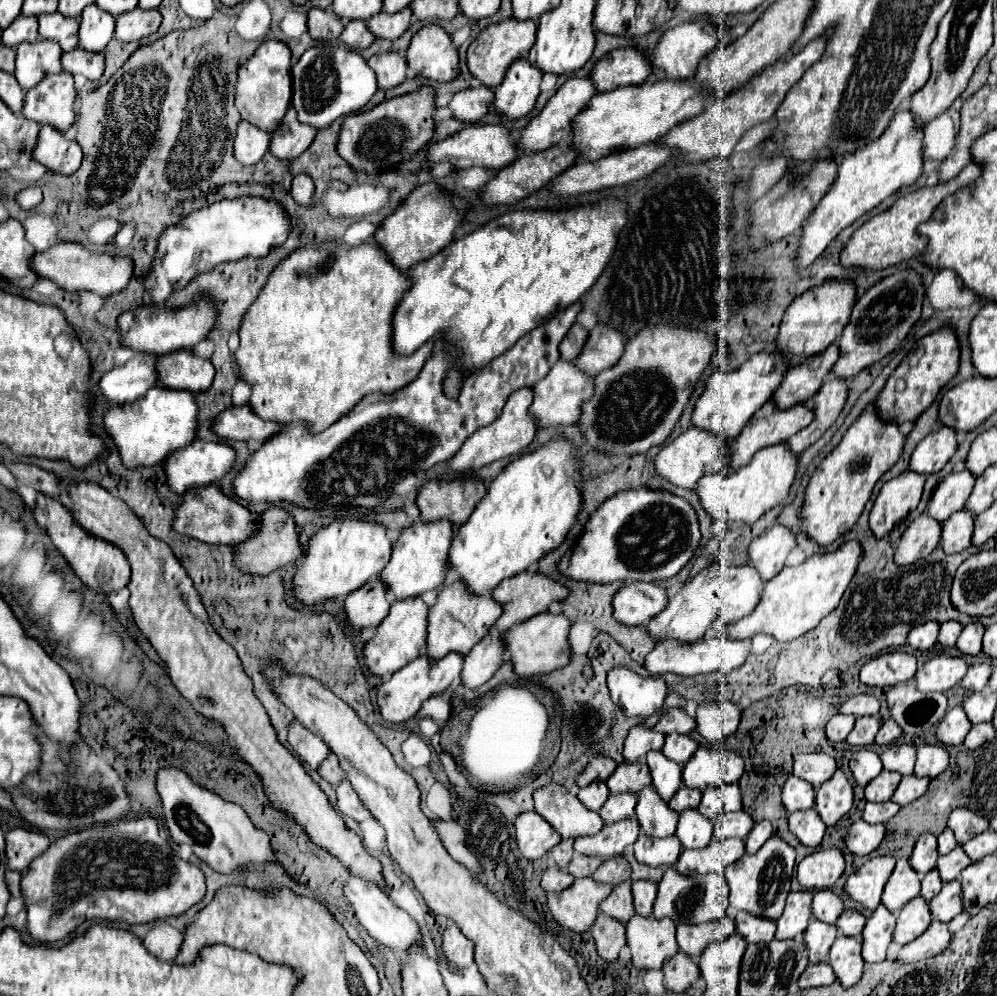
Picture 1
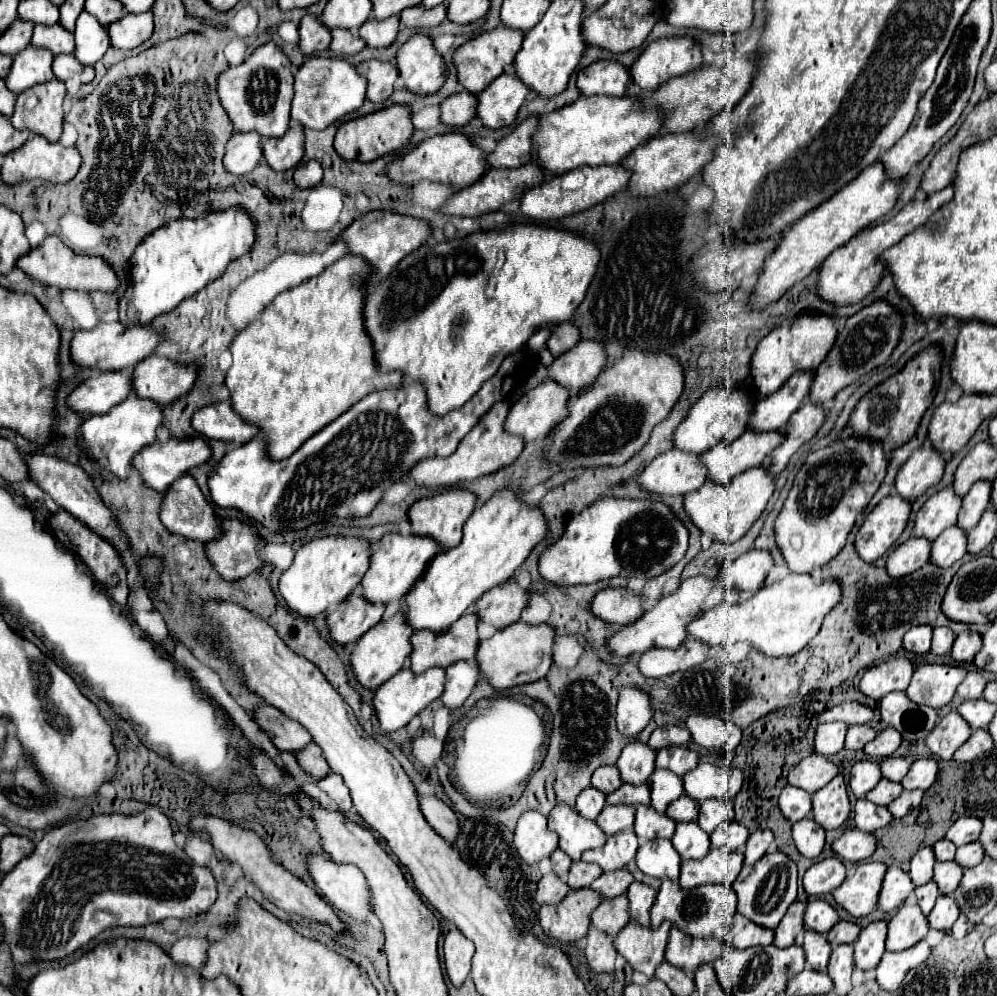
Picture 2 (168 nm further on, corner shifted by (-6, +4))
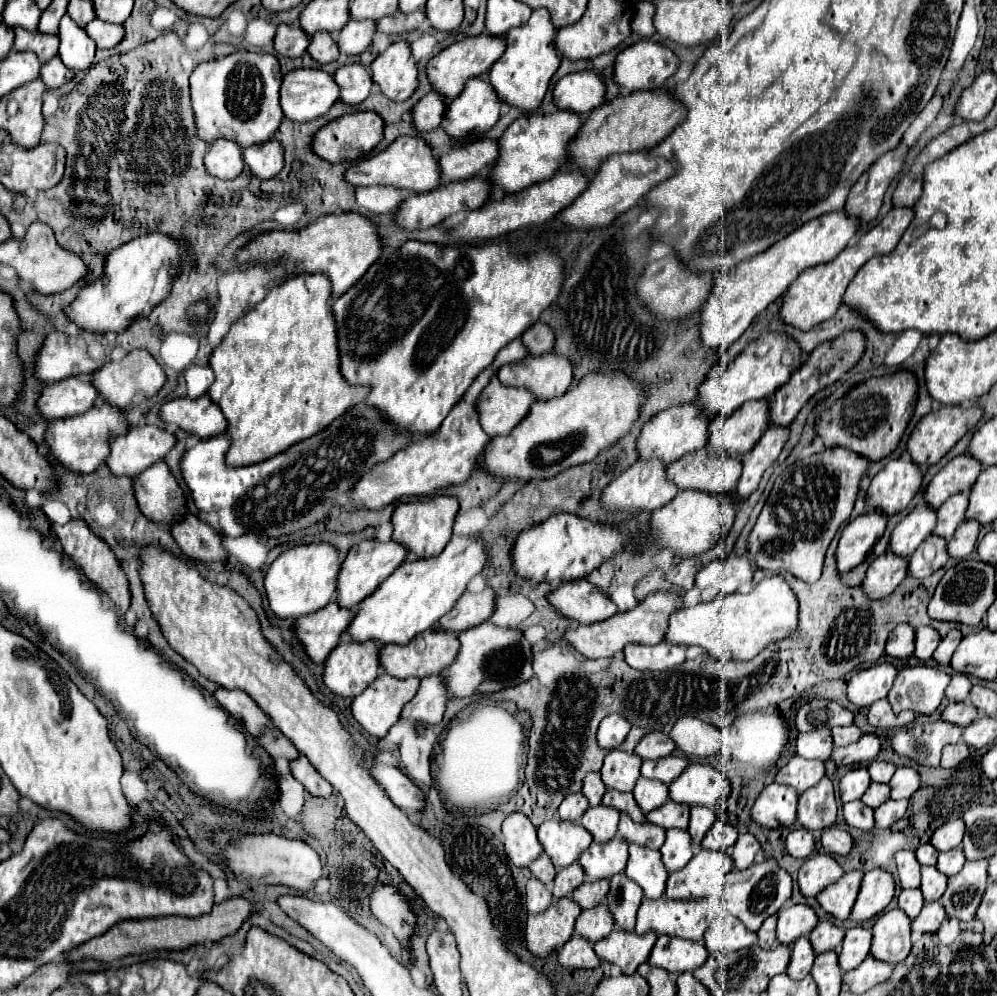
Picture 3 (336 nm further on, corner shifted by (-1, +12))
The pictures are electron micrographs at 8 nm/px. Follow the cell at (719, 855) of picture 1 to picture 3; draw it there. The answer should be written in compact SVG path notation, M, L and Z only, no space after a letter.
M698 851L684 869L674 871L666 881L664 897L674 901L706 899L724 889L724 877L732 869L728 853Z

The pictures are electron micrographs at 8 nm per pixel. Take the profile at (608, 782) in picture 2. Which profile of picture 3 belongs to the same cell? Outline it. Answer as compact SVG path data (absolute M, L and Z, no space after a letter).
M588 773L584 777L584 785L582 785L582 795L588 799L590 807L600 805L602 795L606 793L606 785L600 779L600 773Z

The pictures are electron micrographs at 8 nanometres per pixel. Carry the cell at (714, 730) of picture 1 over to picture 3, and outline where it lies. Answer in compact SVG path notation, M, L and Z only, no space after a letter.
M696 717L678 719L670 731L670 737L686 757L704 757L704 755L694 755L692 753L694 747L706 747L714 753L718 753L720 749L720 731Z

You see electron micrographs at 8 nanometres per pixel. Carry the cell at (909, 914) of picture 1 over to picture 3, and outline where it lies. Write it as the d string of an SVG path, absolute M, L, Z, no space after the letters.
M896 907L882 917L872 927L872 947L874 959L884 963L900 963L910 953L910 919Z

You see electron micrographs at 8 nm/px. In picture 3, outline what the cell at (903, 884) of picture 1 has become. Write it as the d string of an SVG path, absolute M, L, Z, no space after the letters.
M870 869L862 877L860 893L854 903L850 919L856 923L868 921L874 915L882 913L894 897L894 879L884 869Z

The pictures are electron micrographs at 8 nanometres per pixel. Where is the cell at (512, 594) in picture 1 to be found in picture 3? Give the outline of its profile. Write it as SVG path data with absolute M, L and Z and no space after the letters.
M486 587L482 593L466 591L458 599L454 609L438 621L438 629L454 633L466 631L468 627L476 627L482 621L486 621L492 615L492 611L494 611L494 591L490 587Z

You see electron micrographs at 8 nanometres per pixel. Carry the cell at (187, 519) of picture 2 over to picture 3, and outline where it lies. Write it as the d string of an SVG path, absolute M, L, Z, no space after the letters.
M164 461L132 477L132 487L138 509L154 523L174 523L186 513L182 489Z

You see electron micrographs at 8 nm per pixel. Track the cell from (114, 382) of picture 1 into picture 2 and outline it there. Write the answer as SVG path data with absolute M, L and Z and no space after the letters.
M99 371L83 381L67 399L73 411L87 415L103 415L121 399L133 393L133 373L125 371Z

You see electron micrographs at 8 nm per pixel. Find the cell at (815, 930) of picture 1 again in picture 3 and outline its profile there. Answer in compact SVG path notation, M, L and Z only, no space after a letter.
M800 937L796 943L794 943L794 949L792 949L792 957L790 957L790 963L788 963L788 969L786 973L790 975L790 979L804 979L810 969L812 969L812 963L814 963L816 955L812 953L812 947L810 947L810 941L806 937Z

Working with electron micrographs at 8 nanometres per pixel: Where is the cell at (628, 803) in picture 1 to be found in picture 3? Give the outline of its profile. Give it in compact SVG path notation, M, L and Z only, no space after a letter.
M598 805L598 807L590 807L582 815L580 825L584 829L588 829L588 833L594 837L596 843L606 843L606 841L614 839L616 827L618 827L618 819L620 819L618 811L614 811L612 807Z

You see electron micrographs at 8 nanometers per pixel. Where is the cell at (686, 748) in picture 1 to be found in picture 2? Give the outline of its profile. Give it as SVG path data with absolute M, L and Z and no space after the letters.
M663 747L657 753L655 767L663 767L677 775L685 775L687 771L695 769L697 763L699 763L697 751L691 751L687 747Z

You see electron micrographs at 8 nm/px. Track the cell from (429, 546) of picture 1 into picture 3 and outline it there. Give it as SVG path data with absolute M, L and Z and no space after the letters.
M360 541L356 543L346 559L340 565L340 575L336 581L336 603L344 609L354 609L360 605L360 601L364 601L368 595L372 595L372 591L376 591L376 587L388 577L392 575L392 571L406 561L408 551L396 543L396 541L388 541L388 543L380 543L380 541Z

